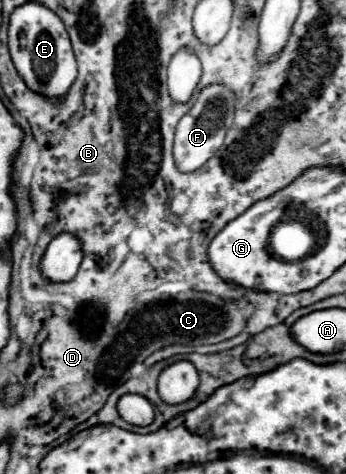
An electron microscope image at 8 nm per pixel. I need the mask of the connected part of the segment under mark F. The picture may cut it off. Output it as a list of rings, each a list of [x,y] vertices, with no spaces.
[[[209,84],[209,86],[201,88],[197,102],[177,124],[173,154],[175,154],[175,164],[179,170],[183,170],[183,172],[197,170],[215,154],[215,150],[219,150],[229,126],[233,124],[235,100],[237,100],[235,92],[225,84]]]

